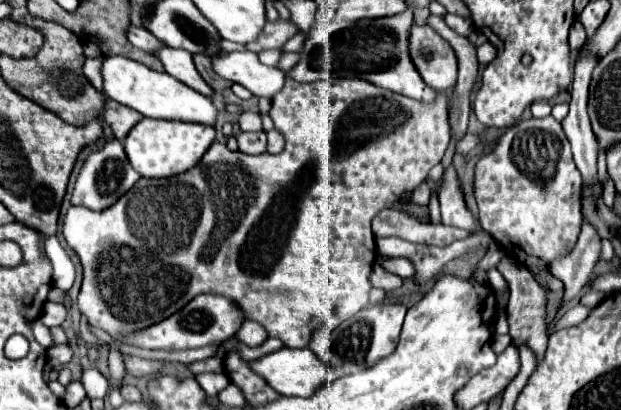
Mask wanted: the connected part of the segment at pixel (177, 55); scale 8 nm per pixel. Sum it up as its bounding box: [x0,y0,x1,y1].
[154,46,212,96]

